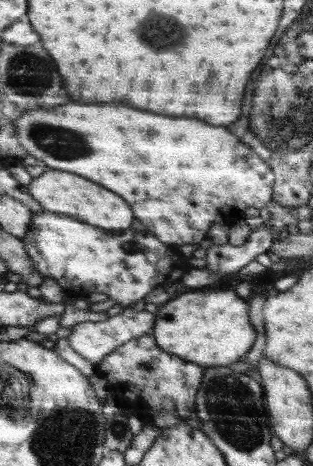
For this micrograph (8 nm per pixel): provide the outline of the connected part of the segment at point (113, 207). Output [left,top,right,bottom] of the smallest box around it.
[28,169,139,231]

